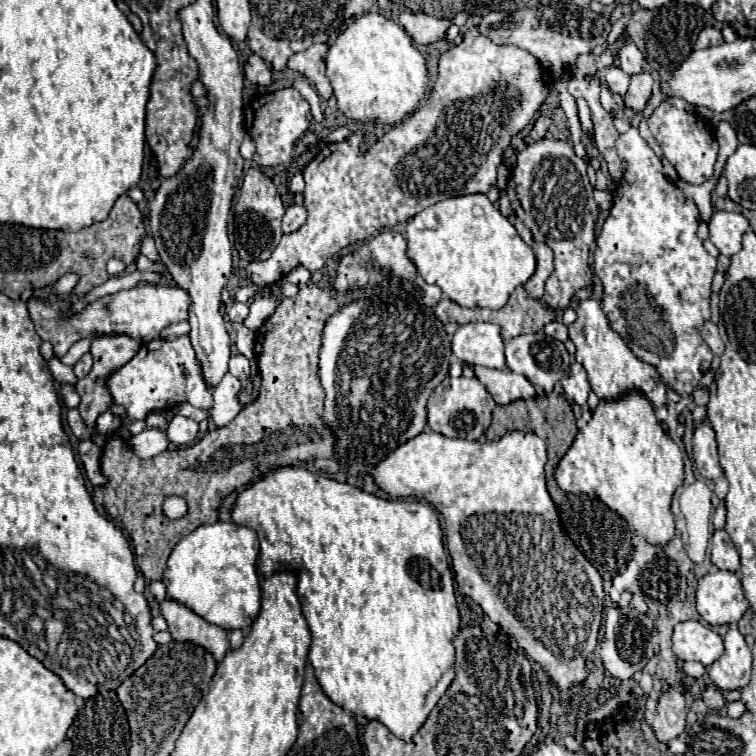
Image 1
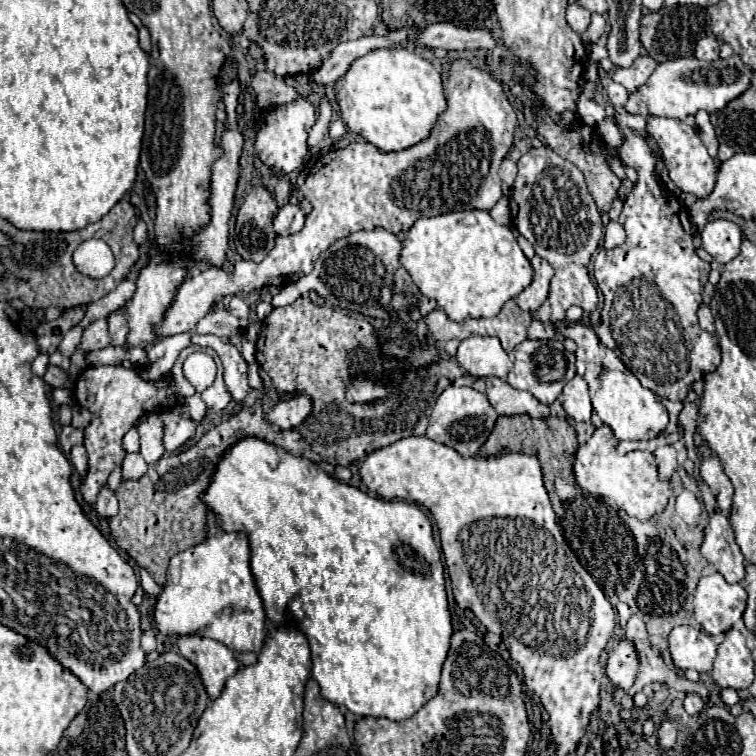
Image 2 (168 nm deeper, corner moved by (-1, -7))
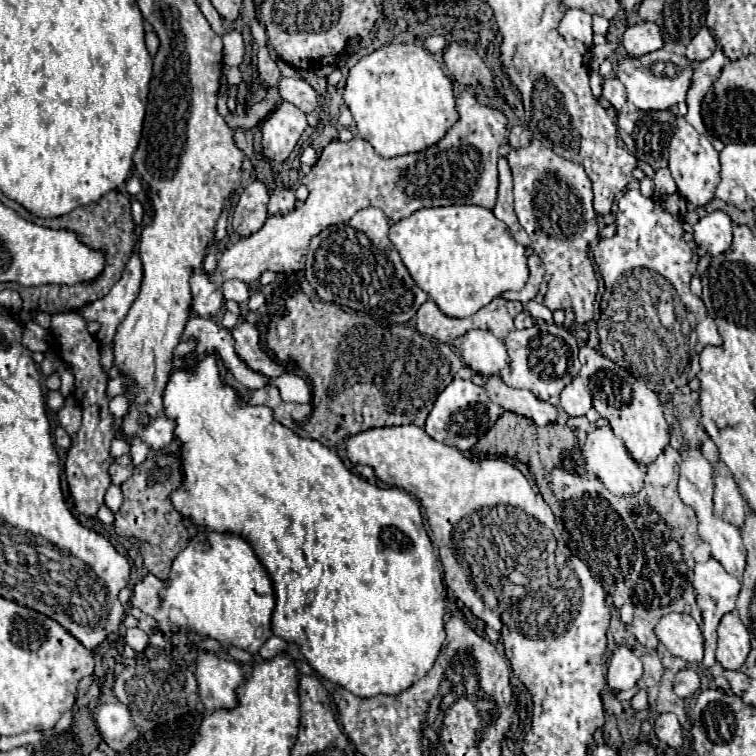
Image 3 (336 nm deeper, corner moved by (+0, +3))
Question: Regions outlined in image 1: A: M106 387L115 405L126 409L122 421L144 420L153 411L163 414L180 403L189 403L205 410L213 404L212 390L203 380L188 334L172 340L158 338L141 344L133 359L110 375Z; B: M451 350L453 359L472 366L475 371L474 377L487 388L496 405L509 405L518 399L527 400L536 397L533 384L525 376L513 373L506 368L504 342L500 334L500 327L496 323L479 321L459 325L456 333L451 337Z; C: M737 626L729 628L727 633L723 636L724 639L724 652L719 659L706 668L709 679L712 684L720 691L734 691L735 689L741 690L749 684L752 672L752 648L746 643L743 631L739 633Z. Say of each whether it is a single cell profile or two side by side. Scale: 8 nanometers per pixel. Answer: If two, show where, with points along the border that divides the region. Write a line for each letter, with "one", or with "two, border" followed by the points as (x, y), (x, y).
A: one
B: two, border (472, 367), (479, 365), (498, 369), (505, 368)
C: one

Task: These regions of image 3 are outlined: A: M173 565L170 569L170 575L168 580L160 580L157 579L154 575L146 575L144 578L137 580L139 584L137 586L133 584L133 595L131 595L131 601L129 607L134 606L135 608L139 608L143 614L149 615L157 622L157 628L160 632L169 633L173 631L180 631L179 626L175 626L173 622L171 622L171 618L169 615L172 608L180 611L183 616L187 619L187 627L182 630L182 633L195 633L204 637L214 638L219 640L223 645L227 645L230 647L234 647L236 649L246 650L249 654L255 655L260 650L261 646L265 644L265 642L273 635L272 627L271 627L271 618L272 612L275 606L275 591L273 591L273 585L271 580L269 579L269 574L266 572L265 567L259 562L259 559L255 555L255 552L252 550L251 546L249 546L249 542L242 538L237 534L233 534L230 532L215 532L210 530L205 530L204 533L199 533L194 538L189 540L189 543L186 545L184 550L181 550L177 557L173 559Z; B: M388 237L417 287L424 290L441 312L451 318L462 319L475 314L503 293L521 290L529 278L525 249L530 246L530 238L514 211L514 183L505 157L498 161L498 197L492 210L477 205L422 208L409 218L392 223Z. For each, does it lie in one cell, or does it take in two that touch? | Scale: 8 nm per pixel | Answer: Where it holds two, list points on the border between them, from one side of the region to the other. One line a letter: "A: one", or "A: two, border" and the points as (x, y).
A: one
B: two, border (492, 210), (492, 213), (508, 228), (512, 237), (525, 247)

